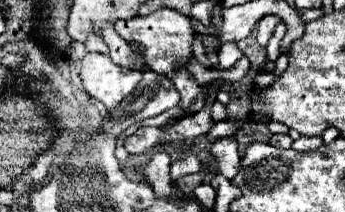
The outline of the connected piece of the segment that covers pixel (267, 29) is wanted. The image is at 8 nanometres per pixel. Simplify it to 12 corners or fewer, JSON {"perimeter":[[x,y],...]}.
{"perimeter":[[263,16],[259,22],[257,40],[267,44],[275,26],[281,22],[277,16]]}

